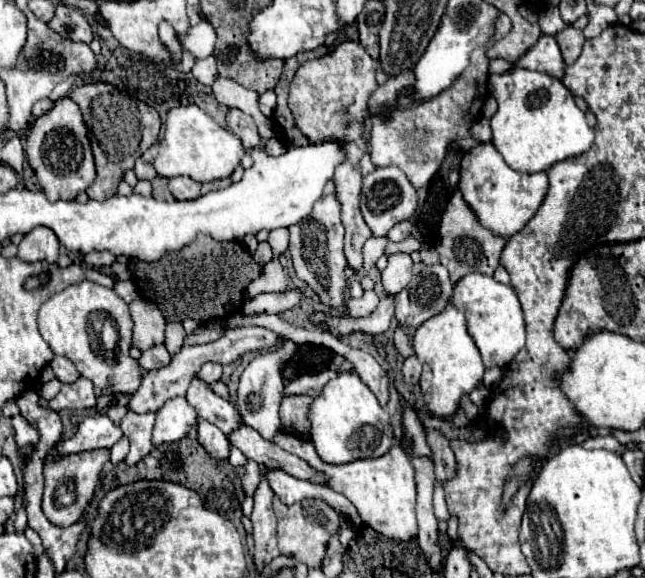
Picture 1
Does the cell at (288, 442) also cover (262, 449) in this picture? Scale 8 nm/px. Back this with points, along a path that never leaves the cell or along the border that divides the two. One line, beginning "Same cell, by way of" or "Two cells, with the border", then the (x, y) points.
Two cells, with the border (273, 441), (280, 448), (305, 460), (312, 470), (324, 474), (327, 478), (326, 485)

